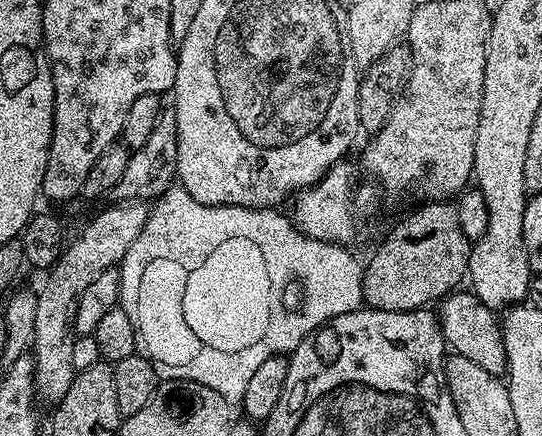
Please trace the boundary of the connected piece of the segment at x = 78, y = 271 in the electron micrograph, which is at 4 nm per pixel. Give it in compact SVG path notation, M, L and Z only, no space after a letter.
M124 201L103 209L84 229L75 242L68 244L59 261L46 274L47 282L38 290L37 331L33 342L35 383L40 394L52 393L55 399L65 395L73 383L76 370L73 367L73 343L76 339L75 316L79 297L85 295L85 287L102 273L116 268L125 259L129 247L141 227L145 227L149 205L146 201Z

